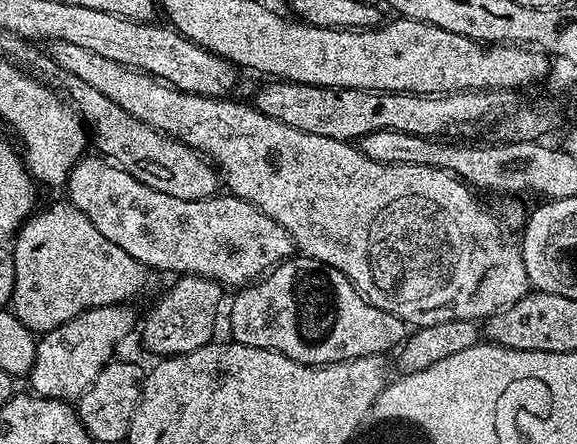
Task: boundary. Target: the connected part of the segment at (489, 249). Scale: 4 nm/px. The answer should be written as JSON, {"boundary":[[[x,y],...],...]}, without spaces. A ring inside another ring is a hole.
{"boundary":[[[61,41],[51,42],[50,52],[54,63],[62,71],[70,71],[70,75],[78,75],[78,79],[83,79],[90,83],[97,91],[102,91],[106,99],[118,103],[122,111],[130,111],[134,119],[154,127],[160,133],[165,133],[167,137],[189,145],[192,149],[197,149],[203,153],[213,165],[216,166],[223,184],[228,185],[227,192],[233,197],[241,197],[244,201],[249,201],[258,211],[270,215],[274,223],[286,227],[286,231],[292,236],[292,244],[303,256],[313,257],[346,275],[352,280],[352,286],[364,296],[374,307],[385,309],[388,313],[393,313],[398,319],[402,319],[405,326],[419,327],[422,325],[433,325],[434,323],[446,323],[450,319],[466,319],[467,321],[479,322],[495,315],[499,309],[508,309],[518,299],[522,299],[529,291],[528,276],[526,267],[522,263],[519,244],[515,240],[504,234],[505,226],[496,222],[496,217],[487,209],[480,205],[480,201],[475,192],[459,177],[452,173],[447,173],[444,169],[434,167],[418,167],[417,165],[383,165],[374,163],[374,159],[366,159],[355,144],[338,139],[326,139],[326,135],[310,135],[306,131],[298,131],[294,127],[286,127],[286,123],[278,123],[278,119],[270,119],[262,115],[251,104],[243,105],[240,101],[233,99],[223,99],[220,97],[203,97],[193,93],[183,93],[181,89],[176,89],[173,85],[168,85],[157,77],[142,72],[140,69],[130,69],[127,65],[119,65],[103,55],[94,55],[94,51],[86,51],[86,47],[74,47],[74,43],[62,43]]]}

